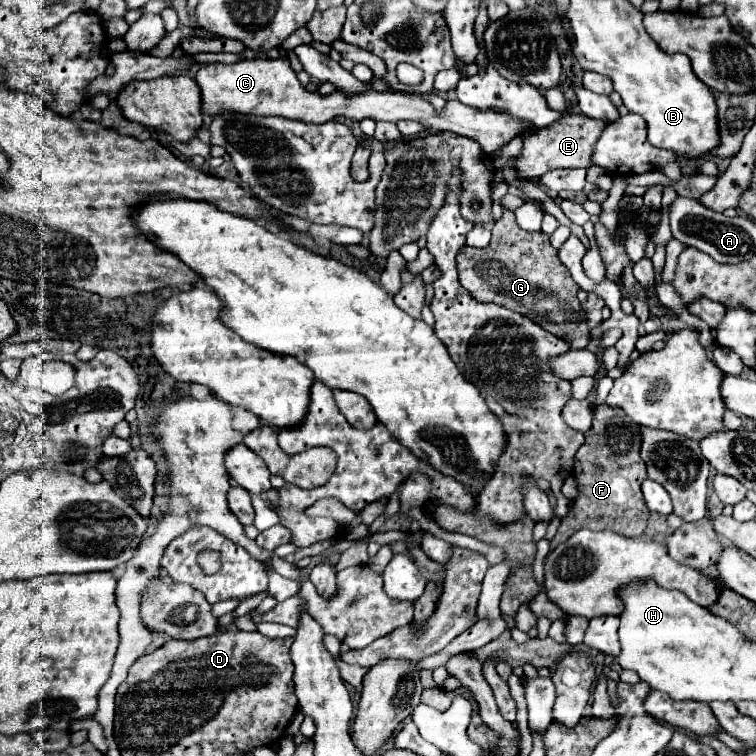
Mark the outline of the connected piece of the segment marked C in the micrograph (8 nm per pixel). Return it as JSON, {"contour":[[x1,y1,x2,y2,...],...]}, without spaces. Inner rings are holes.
{"contour":[[288,57,280,59,242,59,232,65,206,63,196,73,196,83,202,89,202,109,208,115,218,115,222,111,238,111,246,115,278,115,292,119,316,119,324,113,326,97,306,91,296,79],[312,95,312,109,308,109]]}

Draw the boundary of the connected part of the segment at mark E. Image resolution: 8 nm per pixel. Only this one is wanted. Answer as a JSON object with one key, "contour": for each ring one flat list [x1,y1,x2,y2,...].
{"contour":[[566,115,550,127,534,131,530,137,524,137,524,147,520,155,514,159,514,169,524,181,538,181,546,171,552,169,572,169,572,167,590,167,592,147,598,141,606,123,598,119,590,119,586,115]]}

